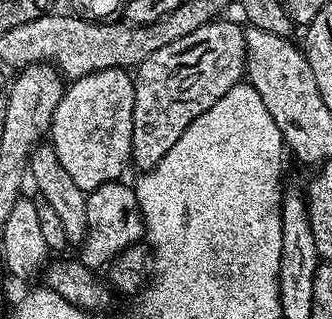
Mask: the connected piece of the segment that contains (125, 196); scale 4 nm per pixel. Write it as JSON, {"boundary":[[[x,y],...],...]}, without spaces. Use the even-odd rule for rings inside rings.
{"boundary":[[[123,181],[106,183],[87,195],[87,232],[77,252],[79,262],[86,267],[106,268],[115,256],[144,238],[143,214],[137,205],[135,188],[125,184]]]}

